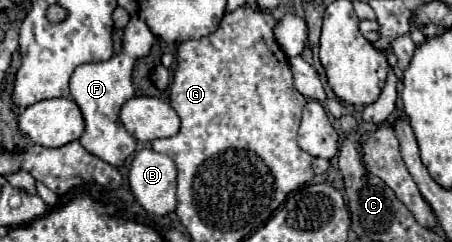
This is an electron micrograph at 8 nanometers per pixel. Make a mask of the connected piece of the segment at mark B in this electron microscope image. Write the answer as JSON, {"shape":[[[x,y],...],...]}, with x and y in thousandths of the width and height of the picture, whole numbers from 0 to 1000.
{"shape":[[[310,620],[283,711],[283,760],[296,818],[332,884],[376,884],[389,860],[389,686],[367,636]]]}

